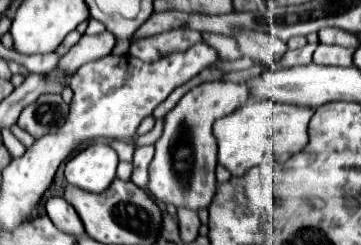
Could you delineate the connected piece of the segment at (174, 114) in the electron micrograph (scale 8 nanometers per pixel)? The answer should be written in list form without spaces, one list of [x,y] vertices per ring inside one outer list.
[[[208,81],[194,89],[190,89],[178,105],[166,115],[162,137],[154,143],[156,155],[150,165],[150,181],[148,191],[164,201],[174,203],[176,207],[188,205],[190,209],[208,207],[214,191],[216,191],[216,157],[218,143],[212,133],[212,125],[216,119],[226,117],[236,111],[250,99],[250,87],[246,83],[234,81]]]

